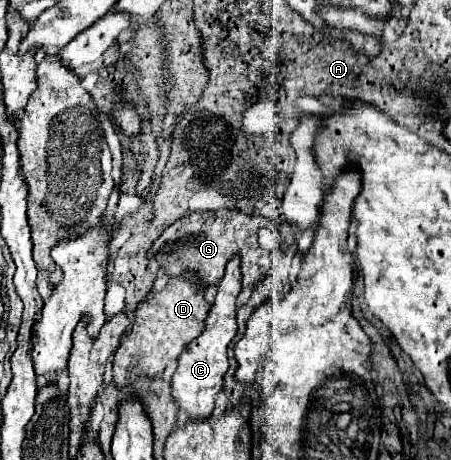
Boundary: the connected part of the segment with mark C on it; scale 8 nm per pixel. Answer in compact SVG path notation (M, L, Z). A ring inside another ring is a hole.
M233 257L227 263L225 275L217 287L215 301L209 309L209 315L205 319L205 331L195 339L195 343L189 343L189 349L179 357L177 371L171 381L171 395L179 411L185 411L189 419L209 419L215 407L215 397L221 391L223 375L229 367L227 363L227 347L237 335L237 321L235 321L235 299L241 291L241 271L239 271L239 259Z

